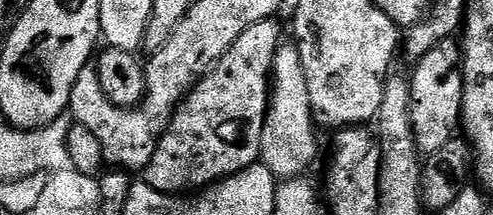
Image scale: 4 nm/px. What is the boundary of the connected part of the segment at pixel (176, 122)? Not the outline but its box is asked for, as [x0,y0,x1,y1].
[144,18,284,197]

